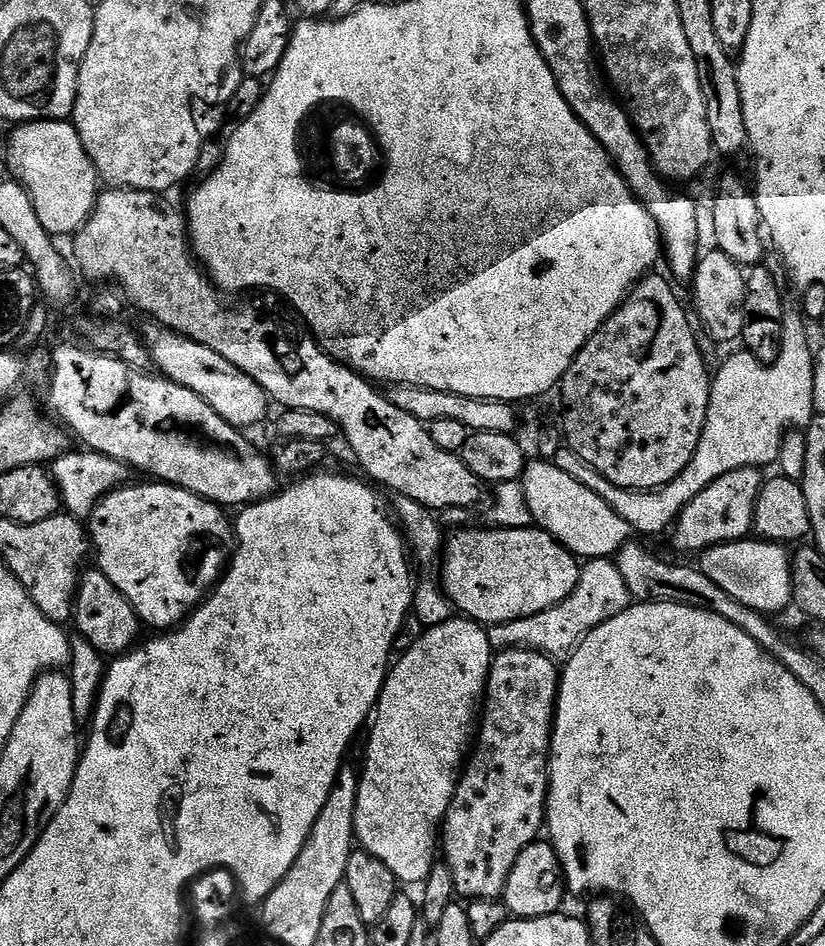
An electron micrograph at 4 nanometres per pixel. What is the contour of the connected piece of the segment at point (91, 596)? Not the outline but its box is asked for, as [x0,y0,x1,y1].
[71,570,142,658]

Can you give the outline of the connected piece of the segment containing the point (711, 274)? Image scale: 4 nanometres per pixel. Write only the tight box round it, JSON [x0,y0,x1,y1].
[690,250,746,344]

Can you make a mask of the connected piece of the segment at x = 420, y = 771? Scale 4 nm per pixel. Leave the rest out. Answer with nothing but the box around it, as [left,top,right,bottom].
[354,618,494,885]

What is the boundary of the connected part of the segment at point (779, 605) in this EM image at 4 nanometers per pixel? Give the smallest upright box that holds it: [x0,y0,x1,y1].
[702,538,792,614]

